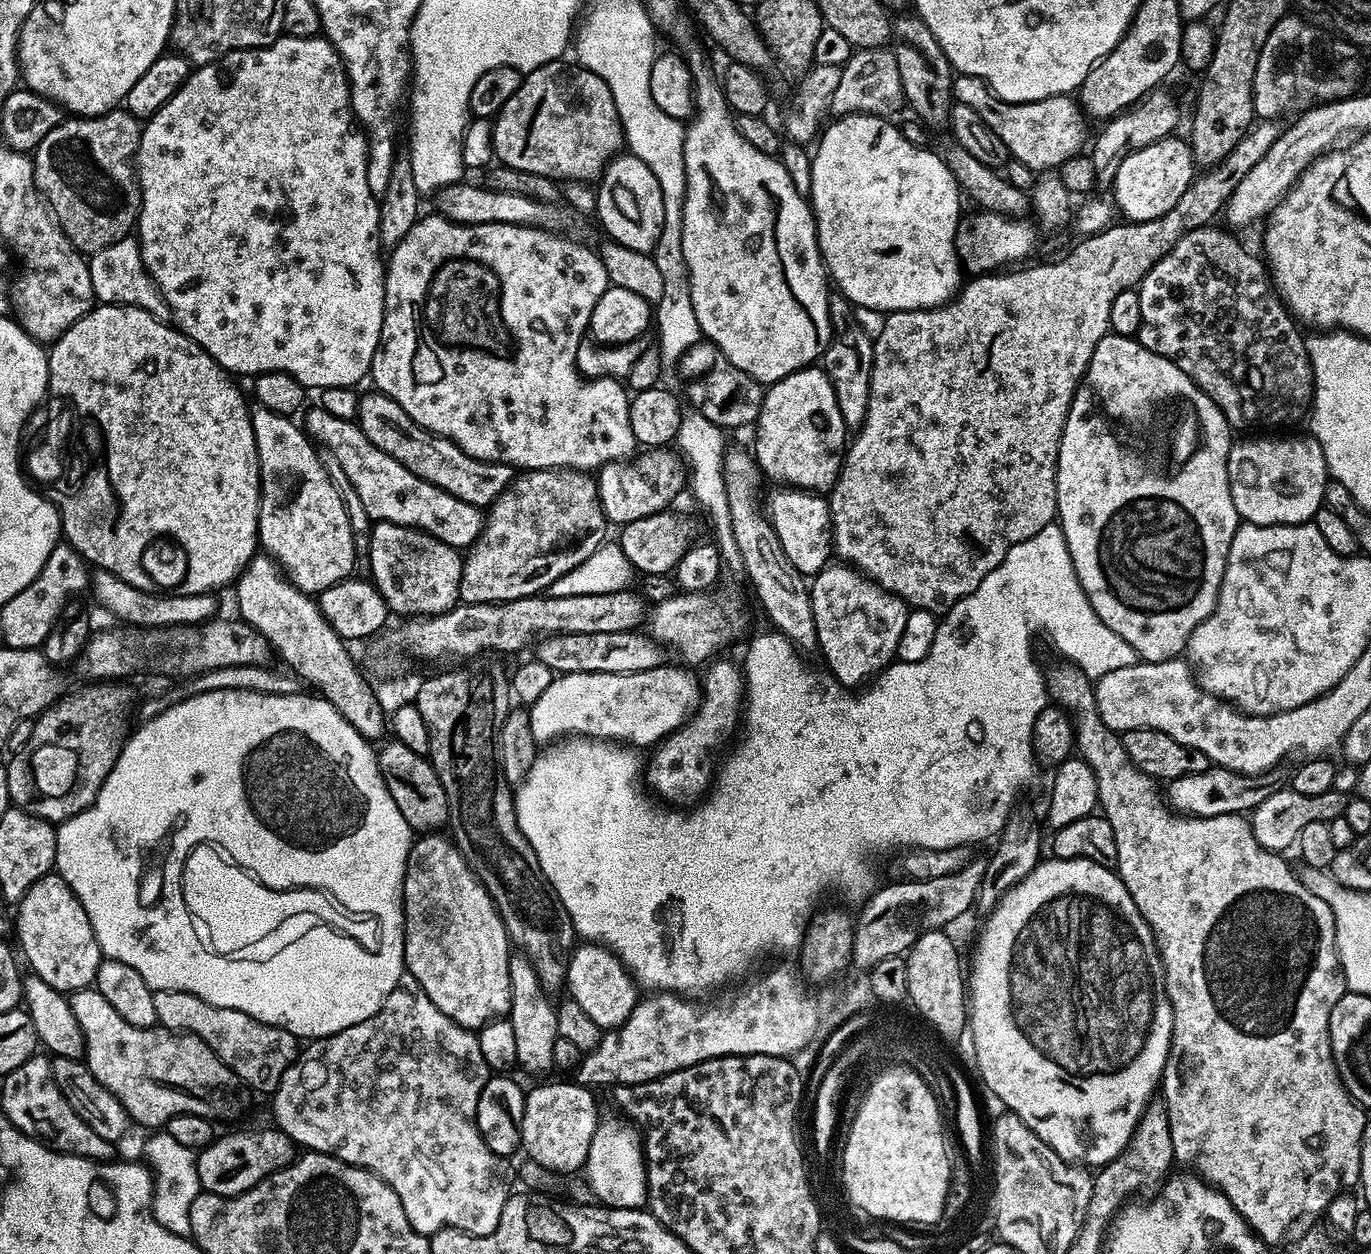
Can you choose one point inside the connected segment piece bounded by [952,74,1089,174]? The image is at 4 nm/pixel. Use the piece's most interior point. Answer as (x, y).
(1044, 134)

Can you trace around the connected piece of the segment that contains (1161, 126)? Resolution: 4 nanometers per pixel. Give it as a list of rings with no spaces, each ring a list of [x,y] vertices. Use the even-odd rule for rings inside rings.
[[[1153,90],[1139,104],[1123,111],[1103,125],[1104,128],[1091,141],[1090,157],[1093,160],[1095,187],[1111,189],[1118,174],[1118,166],[1134,150],[1142,150],[1142,146],[1150,146],[1159,140],[1165,140],[1177,131],[1176,123],[1180,120],[1180,112],[1172,101],[1172,96],[1165,90]]]

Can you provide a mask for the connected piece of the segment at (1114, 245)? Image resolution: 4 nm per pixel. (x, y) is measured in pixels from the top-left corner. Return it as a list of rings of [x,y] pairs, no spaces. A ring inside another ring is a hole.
[[[1272,122],[1257,123],[1240,139],[1238,146],[1234,146],[1234,150],[1223,162],[1197,175],[1186,194],[1182,194],[1182,198],[1174,202],[1174,207],[1158,218],[1116,222],[1100,232],[1085,235],[1081,244],[1074,245],[1061,260],[1056,260],[1053,264],[1036,264],[1033,268],[1017,267],[1003,274],[977,275],[969,284],[967,281],[959,289],[955,298],[939,308],[887,313],[882,334],[874,338],[872,346],[870,398],[866,418],[855,433],[856,441],[847,445],[844,463],[840,465],[840,477],[836,479],[836,485],[832,487],[828,500],[828,511],[832,514],[832,543],[835,555],[869,576],[875,584],[880,584],[888,592],[902,597],[905,604],[912,608],[925,608],[927,612],[939,613],[973,592],[982,582],[982,578],[986,578],[990,570],[997,568],[1010,549],[1018,546],[1018,542],[1034,538],[1034,534],[1038,534],[1042,526],[1053,523],[1057,519],[1056,463],[1060,439],[1076,387],[1080,385],[1080,380],[1088,369],[1094,346],[1098,346],[1103,336],[1109,335],[1110,306],[1114,303],[1114,298],[1118,298],[1122,290],[1136,288],[1141,278],[1162,258],[1166,258],[1166,254],[1170,254],[1170,250],[1174,250],[1174,246],[1178,246],[1180,239],[1190,234],[1190,230],[1209,227],[1215,221],[1212,219],[1219,212],[1221,215],[1225,211],[1229,198],[1234,194],[1234,190],[1238,190],[1238,182],[1242,182],[1242,178],[1246,178],[1246,174],[1254,170],[1254,165],[1262,158],[1262,154],[1266,154],[1266,150],[1270,150],[1270,146],[1274,146],[1274,142],[1279,138],[1281,129],[1275,128],[1276,126]]]

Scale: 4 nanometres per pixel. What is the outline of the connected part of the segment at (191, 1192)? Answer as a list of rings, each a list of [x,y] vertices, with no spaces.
[[[165,1130],[157,1131],[144,1144],[143,1163],[152,1173],[152,1217],[166,1230],[179,1236],[191,1237],[190,1202],[202,1191],[198,1182],[196,1152],[182,1146]]]

